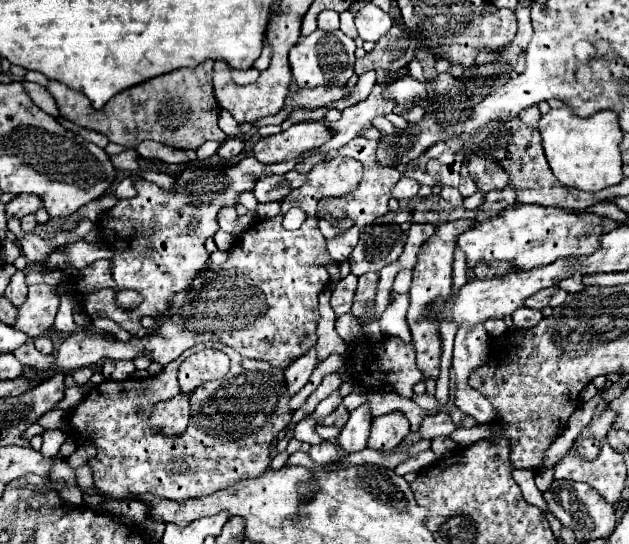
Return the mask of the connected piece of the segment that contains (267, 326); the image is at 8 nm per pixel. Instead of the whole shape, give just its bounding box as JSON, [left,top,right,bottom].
[22,156,362,380]

